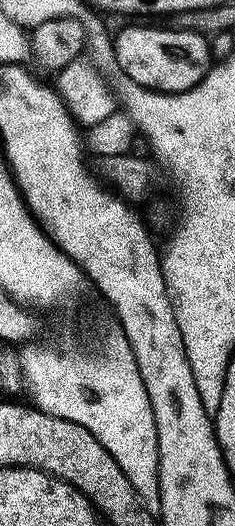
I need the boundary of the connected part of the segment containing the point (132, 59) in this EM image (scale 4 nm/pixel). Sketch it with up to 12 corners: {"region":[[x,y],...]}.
{"region":[[128,25],[115,68],[143,89],[181,93],[208,74],[209,38]]}

